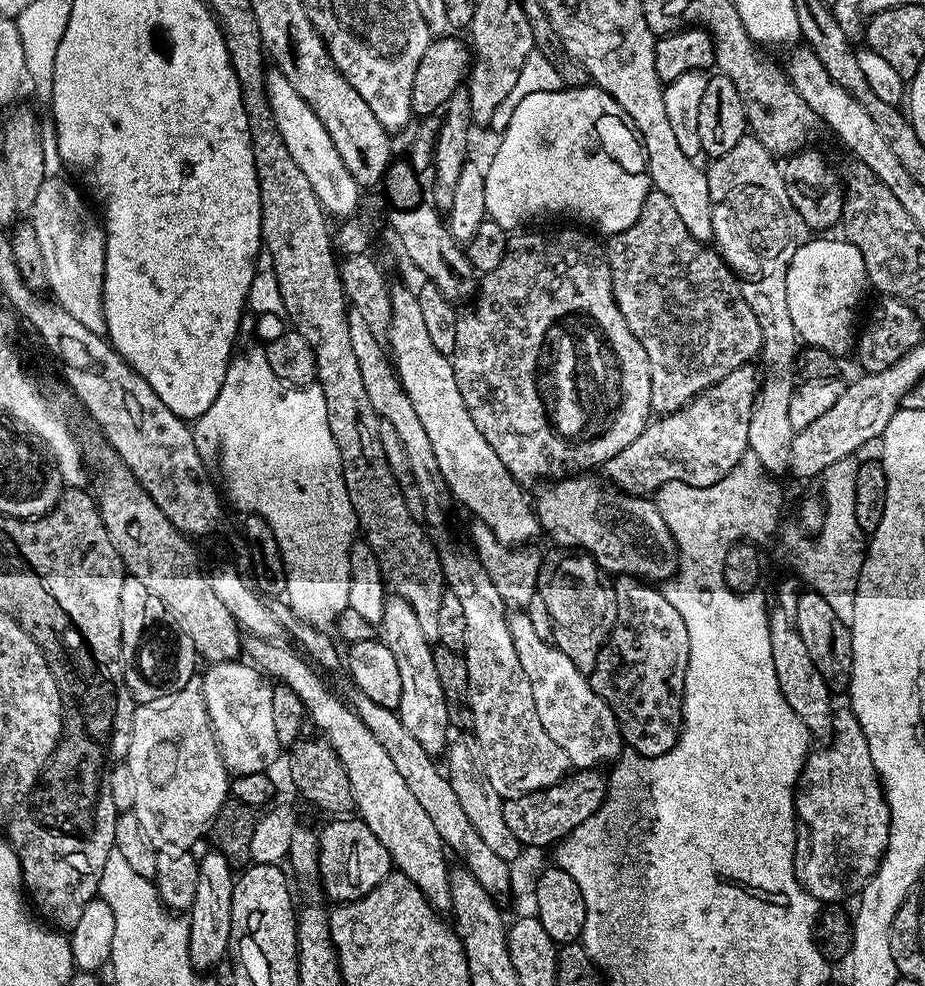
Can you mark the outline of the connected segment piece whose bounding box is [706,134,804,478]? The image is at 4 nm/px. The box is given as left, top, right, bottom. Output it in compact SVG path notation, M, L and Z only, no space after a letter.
M745 134L734 150L726 150L726 154L715 157L706 171L710 198L718 209L715 223L728 231L718 245L719 251L740 281L742 298L746 298L746 306L754 310L758 330L762 330L758 357L762 379L750 414L748 448L758 456L765 472L780 478L789 471L791 442L797 434L790 426L790 398L798 383L798 337L790 319L790 305L786 302L786 274L802 243L800 232L804 223L790 202L790 194L786 194L784 173L775 159L777 157L768 152L760 140Z

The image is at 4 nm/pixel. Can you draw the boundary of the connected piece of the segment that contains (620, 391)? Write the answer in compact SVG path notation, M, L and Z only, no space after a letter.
M568 227L572 228L564 228L561 232L521 231L516 234L521 236L513 235L509 239L508 250L502 262L499 262L493 272L483 273L479 281L478 291L474 296L476 308L459 313L458 338L454 342L454 350L450 357L458 390L462 390L462 402L466 402L470 418L474 418L474 426L482 430L482 438L490 442L494 454L502 458L502 466L506 466L506 470L521 486L529 486L528 484L534 483L535 480L555 482L599 469L607 460L614 458L618 450L626 450L626 446L630 446L630 442L634 442L634 438L642 434L653 415L650 362L646 358L646 350L642 350L642 342L634 338L630 326L626 326L626 318L622 318L622 310L618 310L618 302L612 293L612 275L605 245L599 244L596 241L599 239L595 235L579 227Z

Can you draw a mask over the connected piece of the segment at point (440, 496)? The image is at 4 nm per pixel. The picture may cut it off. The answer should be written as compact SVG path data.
M354 311L348 313L348 325L350 326L350 343L354 349L354 355L358 358L358 371L362 374L362 382L366 386L366 394L370 397L370 406L380 415L381 420L388 420L394 430L398 430L398 438L402 442L402 450L406 450L406 462L410 462L410 474L414 474L414 482L418 486L418 494L424 503L423 523L429 529L440 528L448 520L448 504L450 505L450 493L442 474L438 470L438 462L434 458L434 450L430 446L430 437L406 390L400 385L396 376L396 369L390 359L390 352L379 340L374 338L370 326L362 319L362 314Z

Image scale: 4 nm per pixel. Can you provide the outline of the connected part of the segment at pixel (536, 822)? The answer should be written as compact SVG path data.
M582 768L565 776L554 786L505 800L502 815L506 818L506 826L510 826L514 838L518 838L525 849L551 849L604 805L604 800L608 797L608 776L600 772L603 771Z

